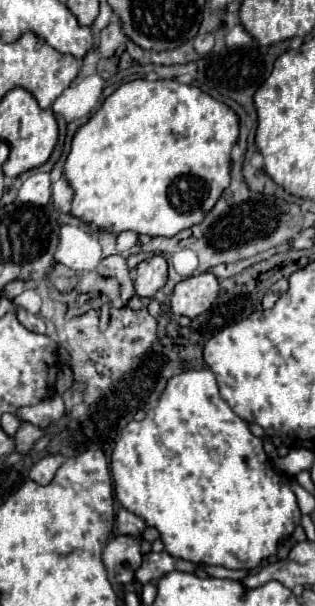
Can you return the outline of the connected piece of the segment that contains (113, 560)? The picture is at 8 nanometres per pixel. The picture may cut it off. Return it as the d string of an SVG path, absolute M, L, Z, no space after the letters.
M132 536L112 538L104 548L102 560L108 570L108 580L112 584L128 584L142 562L140 540Z

